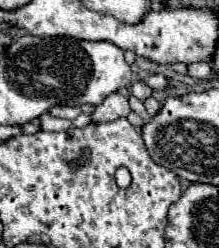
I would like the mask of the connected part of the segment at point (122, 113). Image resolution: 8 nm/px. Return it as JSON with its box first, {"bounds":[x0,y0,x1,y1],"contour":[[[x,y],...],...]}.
{"bounds":[91,93,129,123],"contour":[[[111,93],[101,105],[95,107],[91,121],[93,123],[103,123],[103,121],[115,121],[119,117],[127,117],[129,113],[129,101],[121,93]]]}

